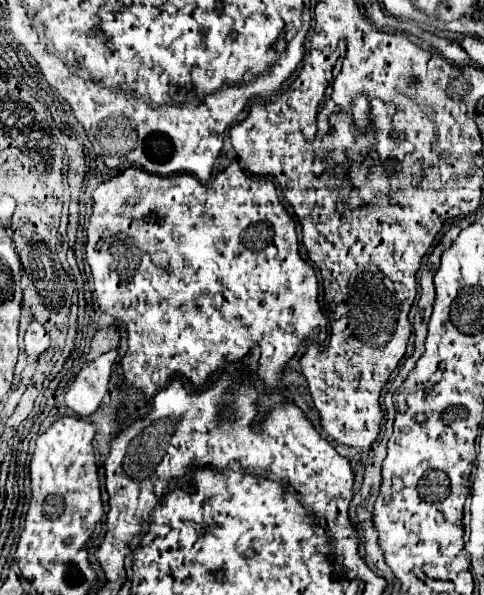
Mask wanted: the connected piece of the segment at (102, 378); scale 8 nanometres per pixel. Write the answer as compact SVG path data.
M110 350L100 358L96 358L94 362L86 364L76 376L70 390L66 392L66 406L76 416L86 418L98 410L104 394L108 392L110 372L116 356L118 356L118 350Z

